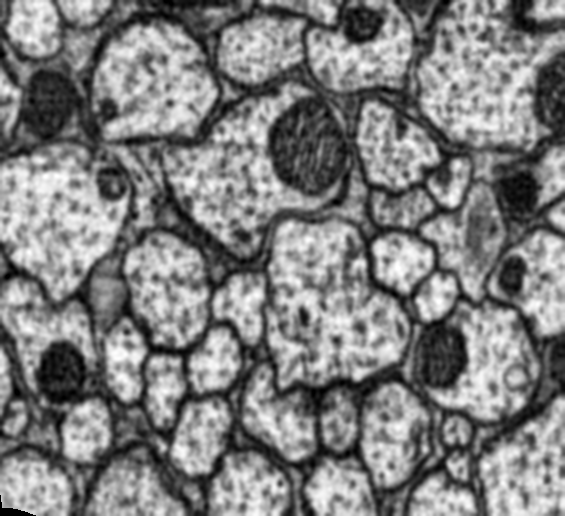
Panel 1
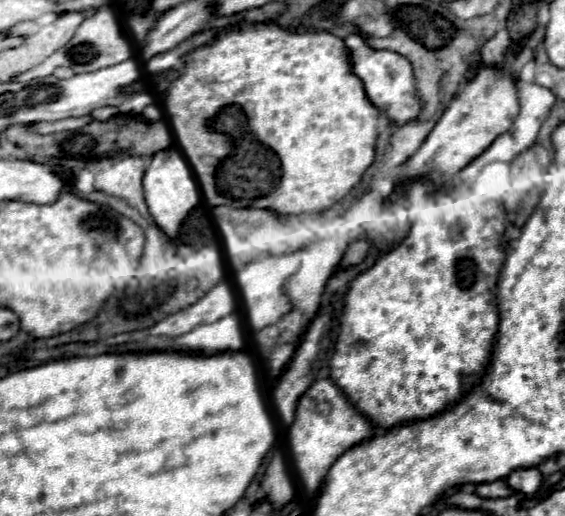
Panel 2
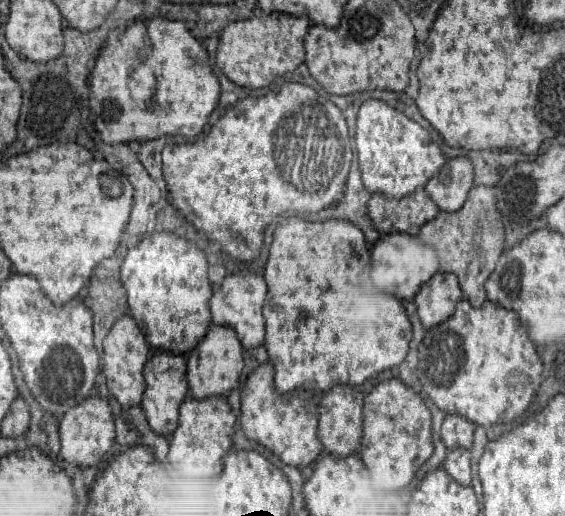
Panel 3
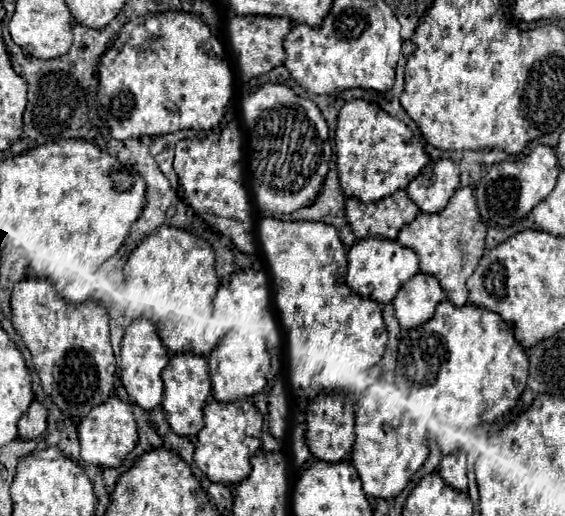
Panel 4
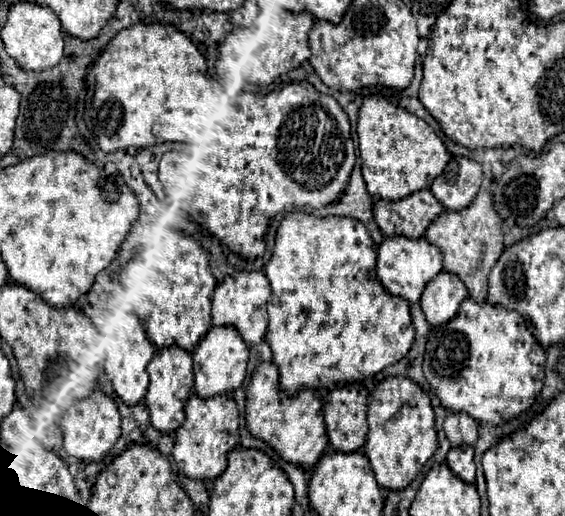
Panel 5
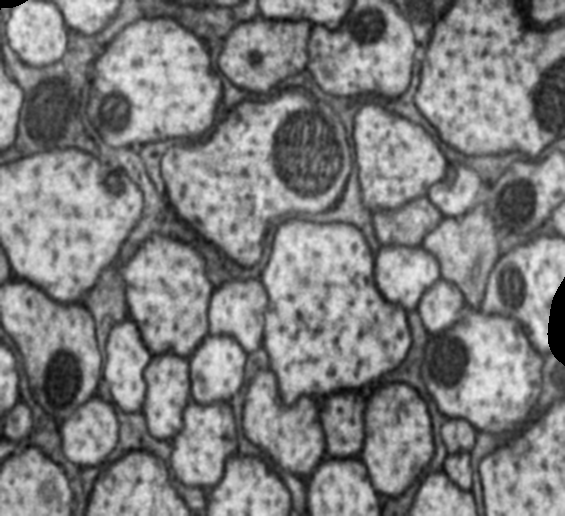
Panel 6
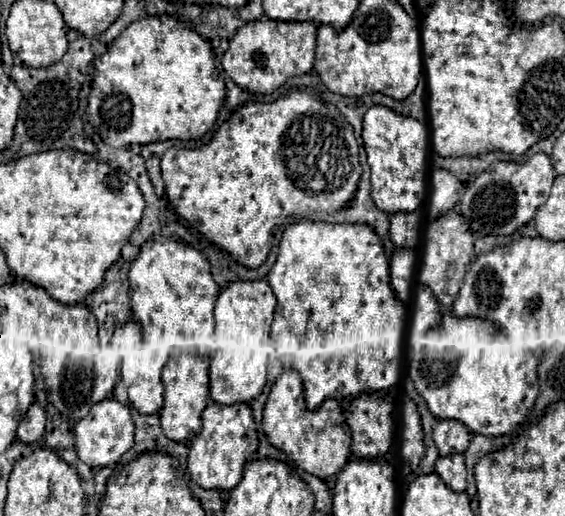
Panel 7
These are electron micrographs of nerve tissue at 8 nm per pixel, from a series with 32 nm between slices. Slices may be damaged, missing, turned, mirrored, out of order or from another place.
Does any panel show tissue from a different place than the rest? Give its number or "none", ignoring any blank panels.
2

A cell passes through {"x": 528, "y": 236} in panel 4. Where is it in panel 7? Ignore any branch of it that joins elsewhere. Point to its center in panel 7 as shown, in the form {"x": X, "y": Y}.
{"x": 533, "y": 289}

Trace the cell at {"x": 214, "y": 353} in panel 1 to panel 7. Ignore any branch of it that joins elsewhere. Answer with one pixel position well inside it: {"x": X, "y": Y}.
{"x": 239, "y": 370}

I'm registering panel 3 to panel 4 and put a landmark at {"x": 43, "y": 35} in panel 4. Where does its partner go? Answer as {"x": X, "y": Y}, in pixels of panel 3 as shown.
{"x": 37, "y": 40}

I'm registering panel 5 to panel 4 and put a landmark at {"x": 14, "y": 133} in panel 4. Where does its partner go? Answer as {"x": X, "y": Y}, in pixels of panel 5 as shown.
{"x": 6, "y": 143}

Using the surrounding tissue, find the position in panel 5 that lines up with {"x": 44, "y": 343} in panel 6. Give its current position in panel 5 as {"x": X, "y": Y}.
{"x": 41, "y": 349}

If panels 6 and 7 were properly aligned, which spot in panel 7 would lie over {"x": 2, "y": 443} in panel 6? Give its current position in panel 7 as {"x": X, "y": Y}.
{"x": 13, "y": 443}

